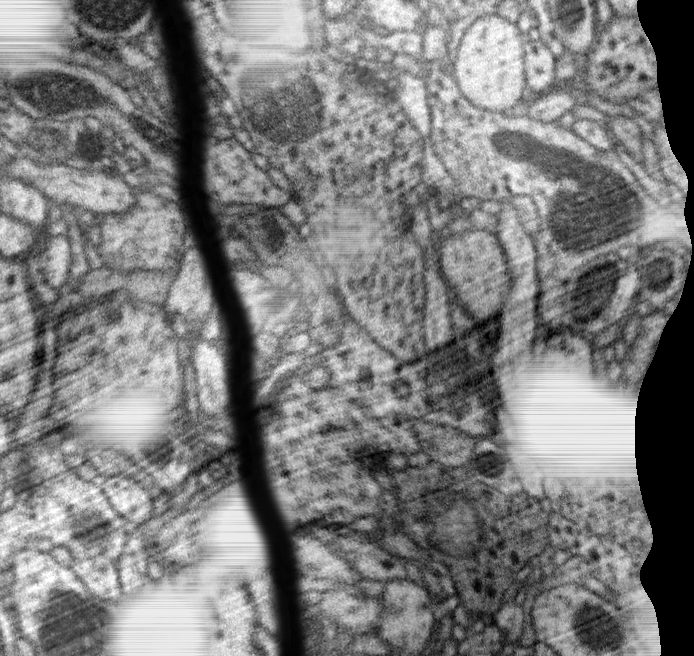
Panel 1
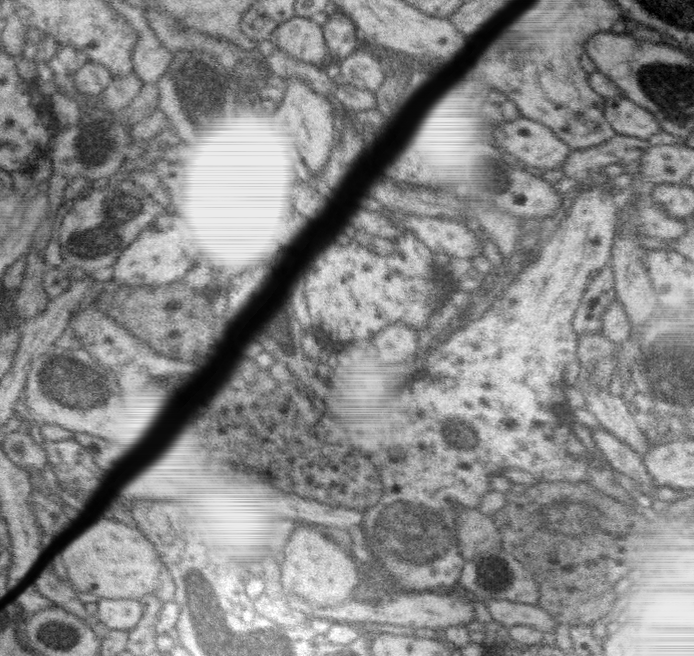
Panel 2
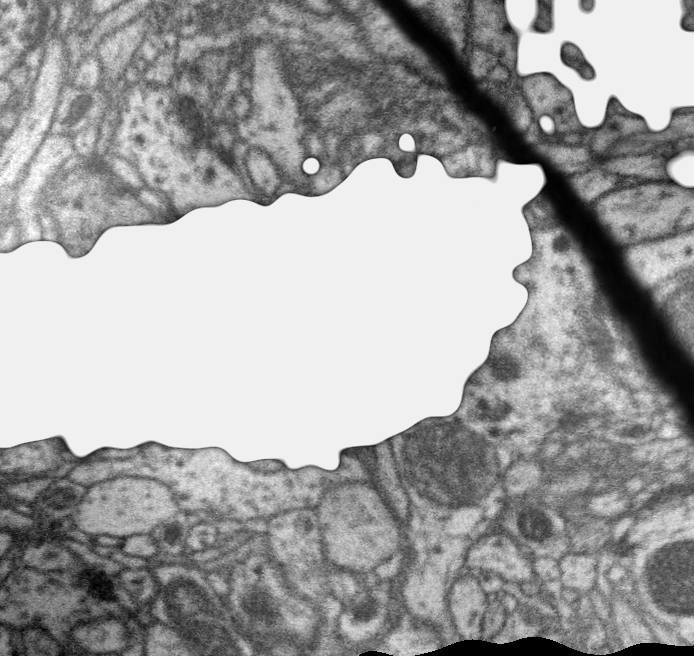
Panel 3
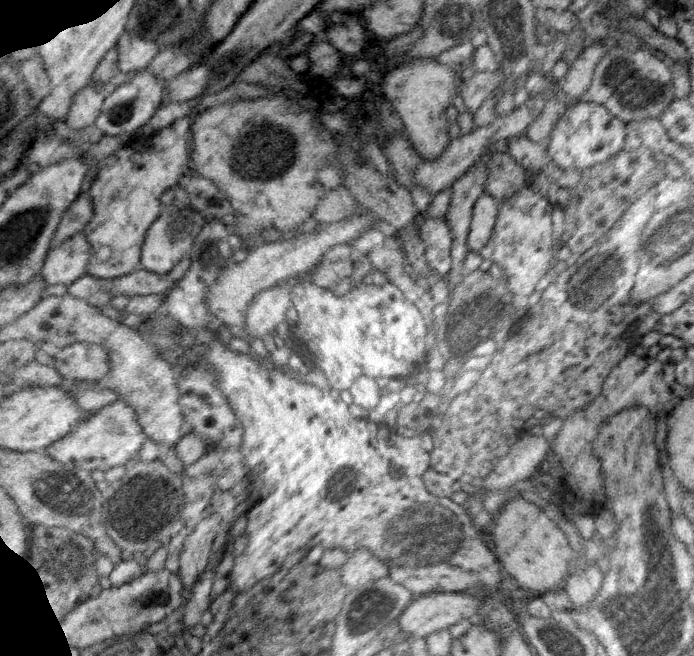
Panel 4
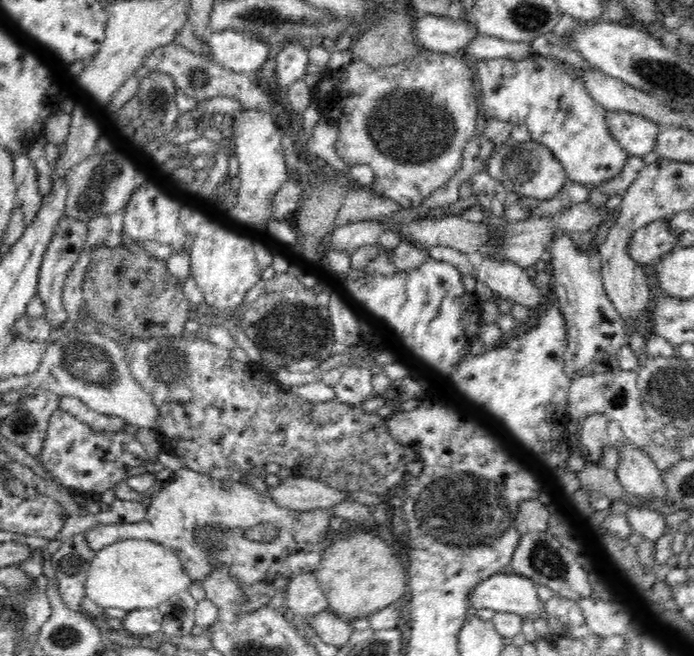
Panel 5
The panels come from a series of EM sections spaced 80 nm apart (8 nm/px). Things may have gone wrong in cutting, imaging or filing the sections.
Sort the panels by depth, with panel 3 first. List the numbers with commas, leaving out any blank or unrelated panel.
3, 5, 4, 2, 1

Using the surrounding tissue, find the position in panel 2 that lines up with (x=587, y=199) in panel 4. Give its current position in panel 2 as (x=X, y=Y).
(x=176, y=309)

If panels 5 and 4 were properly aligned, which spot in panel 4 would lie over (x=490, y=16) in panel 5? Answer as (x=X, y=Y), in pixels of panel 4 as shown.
(x=154, y=86)

